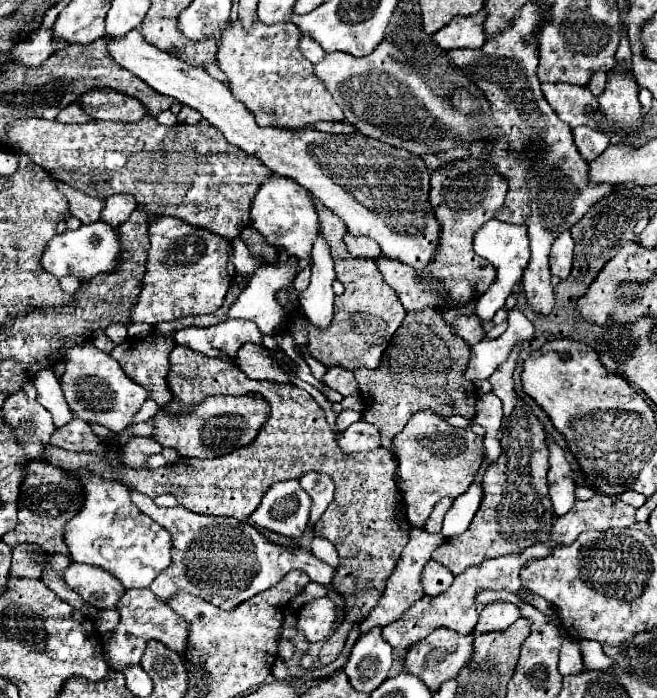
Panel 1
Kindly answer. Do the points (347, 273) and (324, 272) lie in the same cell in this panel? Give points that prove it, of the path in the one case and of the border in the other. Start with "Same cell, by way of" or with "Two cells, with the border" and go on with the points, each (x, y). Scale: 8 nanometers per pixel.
Two cells, with the border (321, 235), (323, 235), (323, 237), (327, 239), (328, 246), (330, 247), (331, 257), (334, 261), (337, 279)

